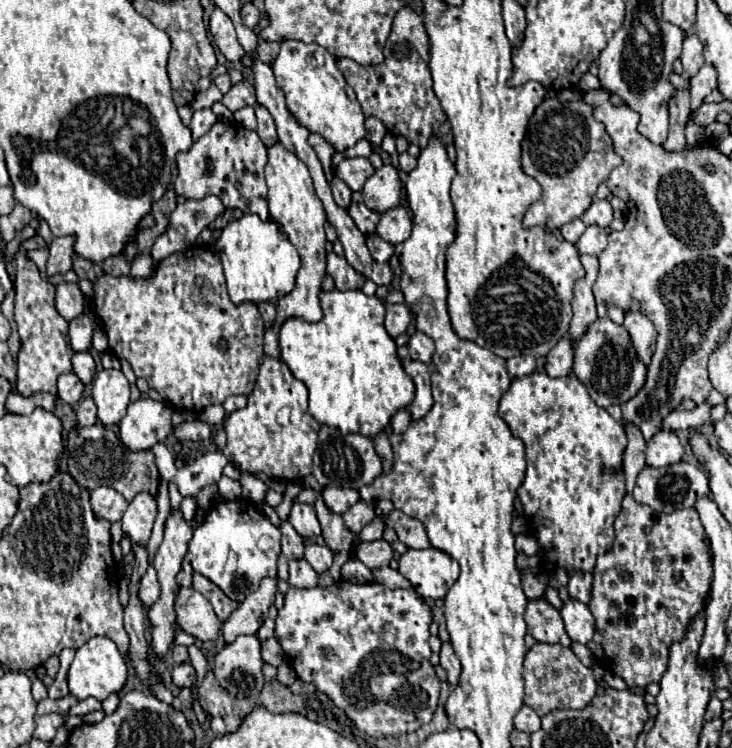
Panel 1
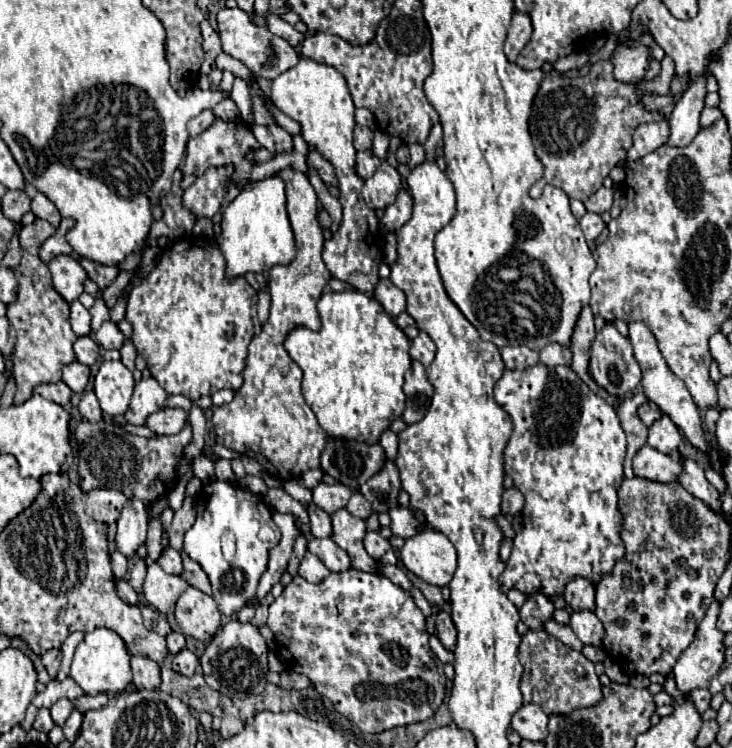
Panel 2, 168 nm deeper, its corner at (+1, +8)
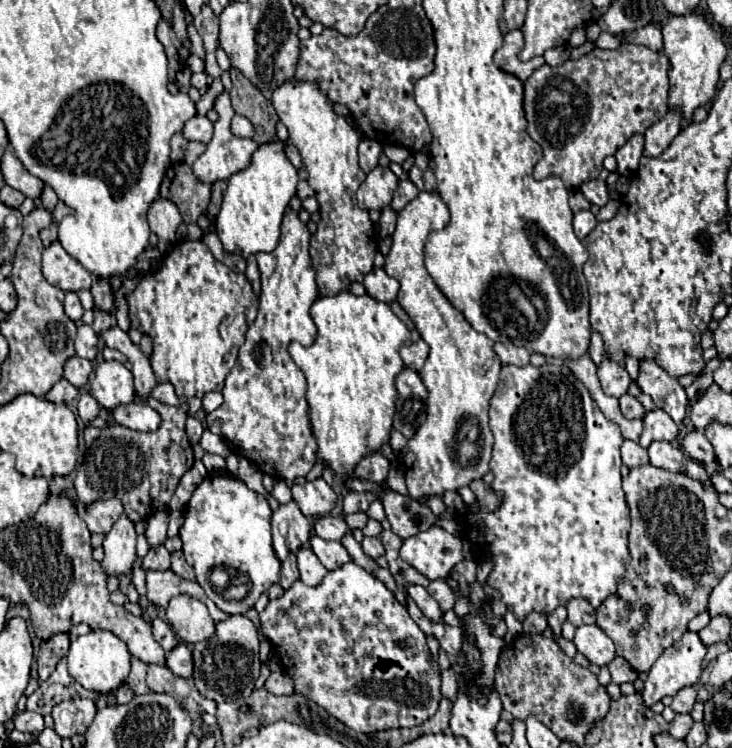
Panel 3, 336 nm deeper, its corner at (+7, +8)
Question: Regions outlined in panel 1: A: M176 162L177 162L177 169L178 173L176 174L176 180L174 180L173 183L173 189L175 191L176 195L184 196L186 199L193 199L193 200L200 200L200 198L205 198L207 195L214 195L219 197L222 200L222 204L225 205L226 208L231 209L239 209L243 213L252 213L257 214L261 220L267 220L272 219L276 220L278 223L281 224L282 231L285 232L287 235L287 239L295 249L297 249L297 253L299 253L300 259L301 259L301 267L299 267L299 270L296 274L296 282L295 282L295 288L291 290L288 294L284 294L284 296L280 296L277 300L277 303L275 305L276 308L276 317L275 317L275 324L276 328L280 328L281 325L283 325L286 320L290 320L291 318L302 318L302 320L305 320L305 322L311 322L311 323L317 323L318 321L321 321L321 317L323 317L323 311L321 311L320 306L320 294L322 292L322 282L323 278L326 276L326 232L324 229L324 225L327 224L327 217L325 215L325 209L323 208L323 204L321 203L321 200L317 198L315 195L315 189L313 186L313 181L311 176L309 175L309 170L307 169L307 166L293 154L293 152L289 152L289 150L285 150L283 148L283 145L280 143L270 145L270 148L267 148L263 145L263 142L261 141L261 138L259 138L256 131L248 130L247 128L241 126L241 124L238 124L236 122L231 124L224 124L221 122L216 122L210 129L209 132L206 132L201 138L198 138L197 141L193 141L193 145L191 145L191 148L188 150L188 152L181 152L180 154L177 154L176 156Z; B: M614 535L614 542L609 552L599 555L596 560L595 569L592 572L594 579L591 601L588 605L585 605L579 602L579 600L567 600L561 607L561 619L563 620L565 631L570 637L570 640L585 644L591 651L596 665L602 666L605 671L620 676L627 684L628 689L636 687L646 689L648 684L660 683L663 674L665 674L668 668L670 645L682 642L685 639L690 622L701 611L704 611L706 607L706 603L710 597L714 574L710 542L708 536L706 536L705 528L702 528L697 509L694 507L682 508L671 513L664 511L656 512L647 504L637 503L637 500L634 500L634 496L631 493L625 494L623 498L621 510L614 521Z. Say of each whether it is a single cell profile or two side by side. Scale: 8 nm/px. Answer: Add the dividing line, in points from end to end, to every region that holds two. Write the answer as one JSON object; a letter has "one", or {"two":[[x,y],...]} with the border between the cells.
{"A":{"two":[[267,148],[267,160],[263,168],[263,175],[267,186],[267,208],[270,218]]},"B":{"two":[[588,605],[587,607],[594,618],[594,631],[592,638],[586,645]]}}

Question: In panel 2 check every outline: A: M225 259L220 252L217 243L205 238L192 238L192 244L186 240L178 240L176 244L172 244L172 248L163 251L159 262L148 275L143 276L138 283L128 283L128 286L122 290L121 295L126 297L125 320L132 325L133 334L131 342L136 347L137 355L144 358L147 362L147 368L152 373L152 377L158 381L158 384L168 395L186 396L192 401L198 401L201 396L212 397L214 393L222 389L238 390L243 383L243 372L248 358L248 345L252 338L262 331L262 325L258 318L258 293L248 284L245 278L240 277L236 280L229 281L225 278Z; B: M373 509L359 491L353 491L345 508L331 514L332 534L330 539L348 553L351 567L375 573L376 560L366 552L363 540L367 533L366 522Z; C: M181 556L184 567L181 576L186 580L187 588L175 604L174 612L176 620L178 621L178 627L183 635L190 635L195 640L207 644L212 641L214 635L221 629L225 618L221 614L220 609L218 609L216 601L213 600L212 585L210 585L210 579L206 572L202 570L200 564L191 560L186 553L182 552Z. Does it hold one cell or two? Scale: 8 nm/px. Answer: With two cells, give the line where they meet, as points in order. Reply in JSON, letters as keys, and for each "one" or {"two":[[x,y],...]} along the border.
{"A":"one","B":{"two":[[344,509],[354,515],[364,520]]},"C":{"two":[[187,585],[193,585],[212,596]]}}

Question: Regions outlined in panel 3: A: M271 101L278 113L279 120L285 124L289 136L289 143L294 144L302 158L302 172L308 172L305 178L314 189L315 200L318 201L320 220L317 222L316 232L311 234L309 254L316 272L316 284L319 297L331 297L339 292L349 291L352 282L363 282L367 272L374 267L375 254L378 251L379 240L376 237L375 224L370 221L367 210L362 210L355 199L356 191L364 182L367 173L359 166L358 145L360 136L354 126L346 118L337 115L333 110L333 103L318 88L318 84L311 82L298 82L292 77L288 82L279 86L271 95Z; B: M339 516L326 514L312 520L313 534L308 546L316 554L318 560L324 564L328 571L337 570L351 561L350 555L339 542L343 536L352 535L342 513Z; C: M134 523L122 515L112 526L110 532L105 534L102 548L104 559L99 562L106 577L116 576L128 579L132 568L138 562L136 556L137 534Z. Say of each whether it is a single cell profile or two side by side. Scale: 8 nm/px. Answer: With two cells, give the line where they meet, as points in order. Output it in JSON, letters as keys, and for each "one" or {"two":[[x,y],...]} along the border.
{"A":"one","B":{"two":[[313,534],[328,540],[338,541]]},"C":"one"}

